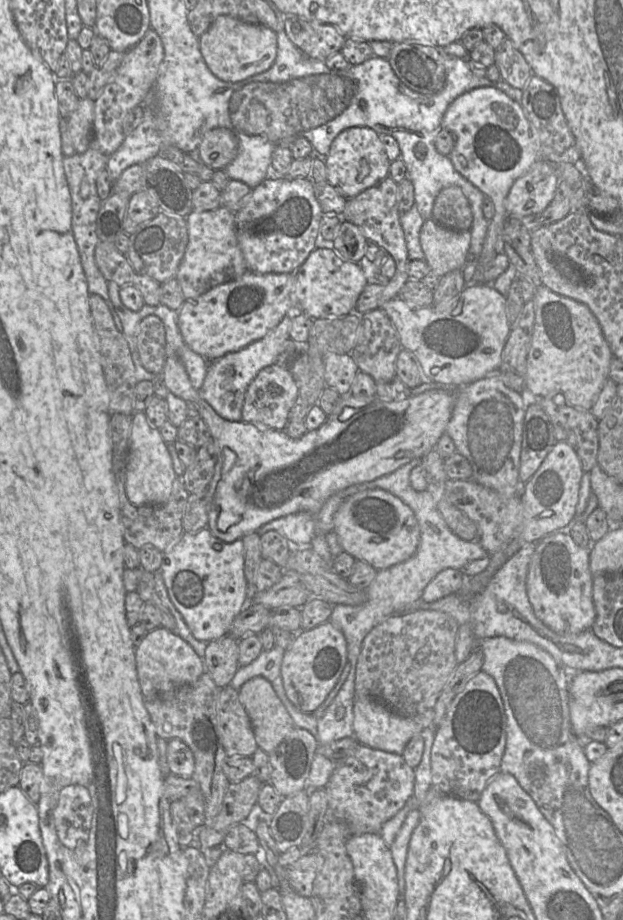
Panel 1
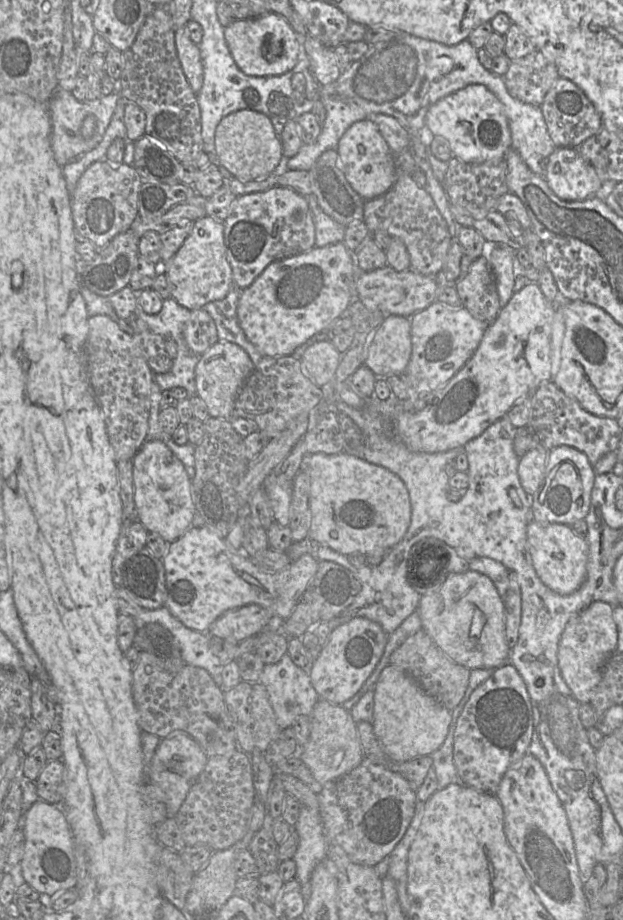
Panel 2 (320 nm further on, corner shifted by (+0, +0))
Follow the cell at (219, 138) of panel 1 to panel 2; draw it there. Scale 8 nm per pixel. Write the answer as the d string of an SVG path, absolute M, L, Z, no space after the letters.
M253 110L235 111L220 121L215 131L215 160L242 182L264 178L283 168L284 156L280 137L270 119Z

